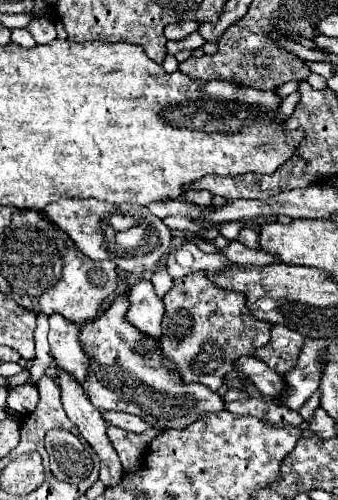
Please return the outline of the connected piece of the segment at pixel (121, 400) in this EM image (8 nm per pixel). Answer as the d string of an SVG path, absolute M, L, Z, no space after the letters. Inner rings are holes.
M126 295L114 299L110 309L86 323L80 331L80 341L86 351L94 357L84 391L92 405L100 411L124 411L142 417L156 429L164 427L186 427L194 423L202 413L220 411L224 401L218 393L212 393L204 385L182 383L176 373L164 369L158 341L140 333L134 325L130 325L124 317L128 311Z

